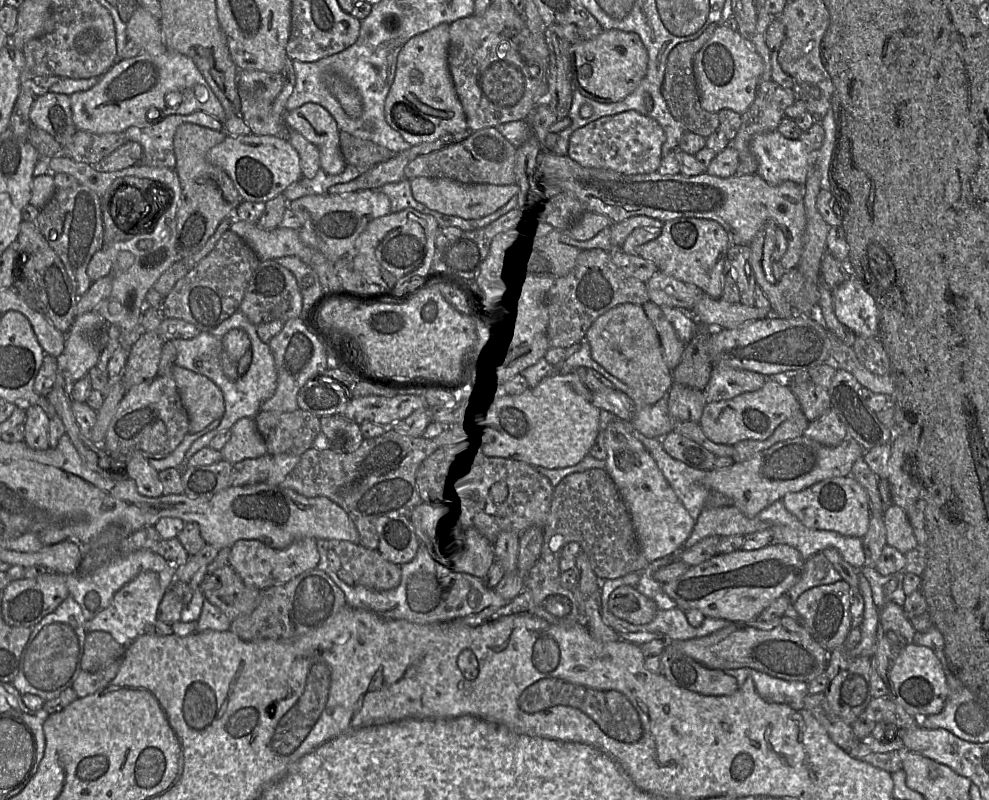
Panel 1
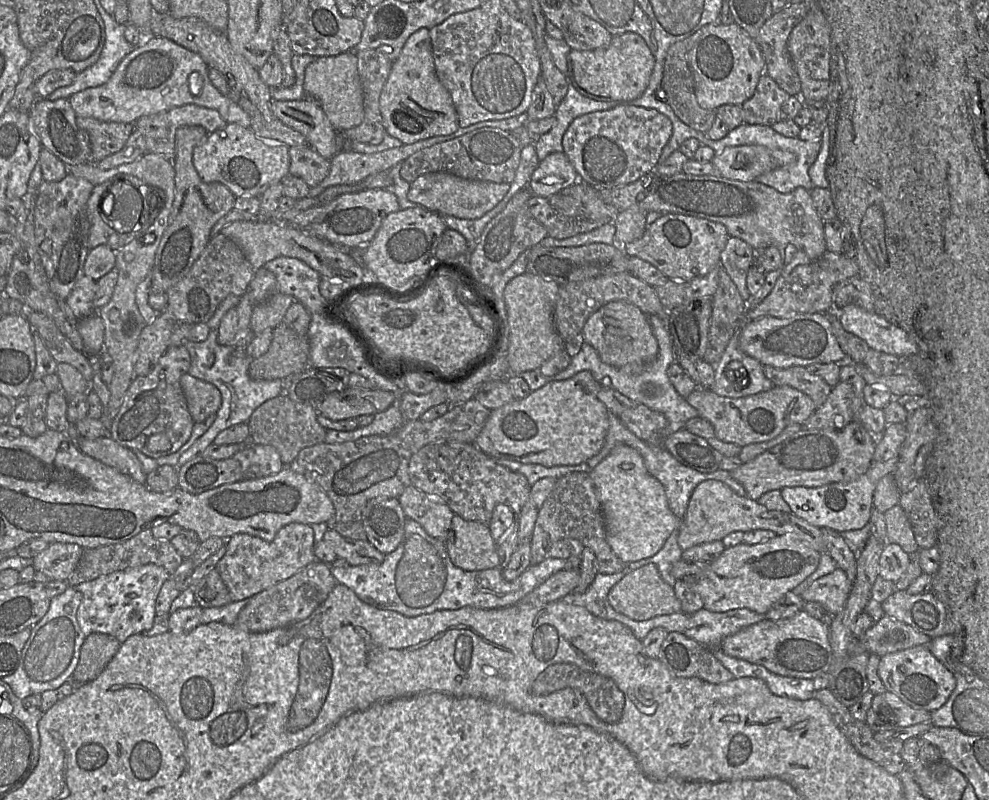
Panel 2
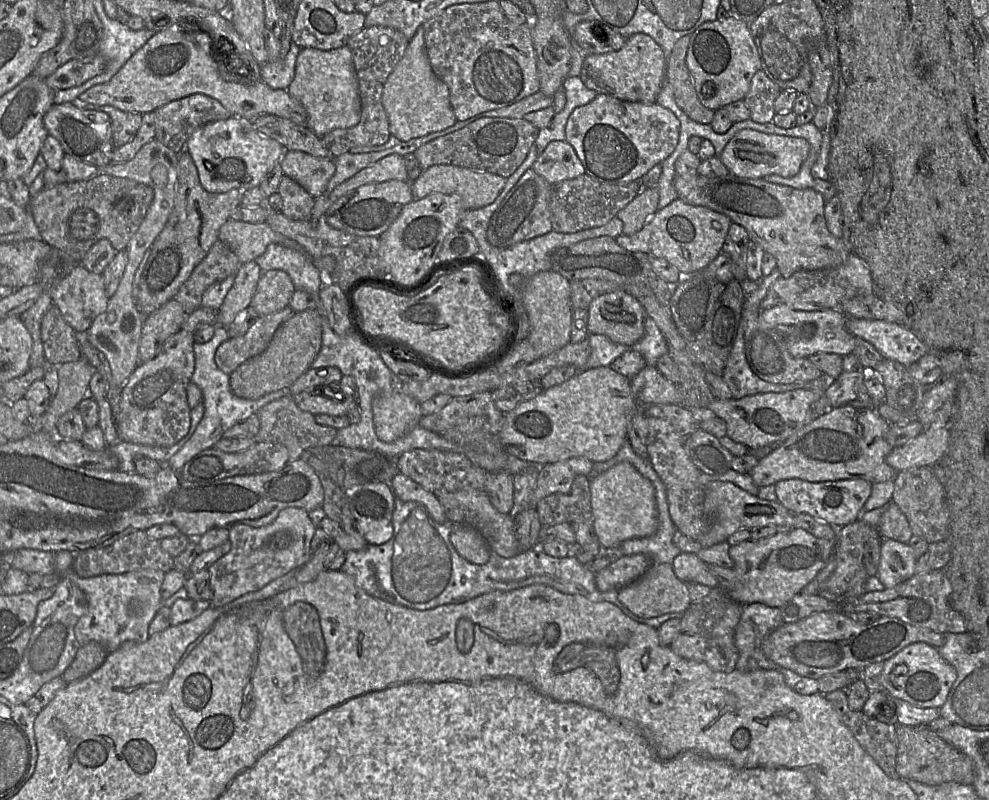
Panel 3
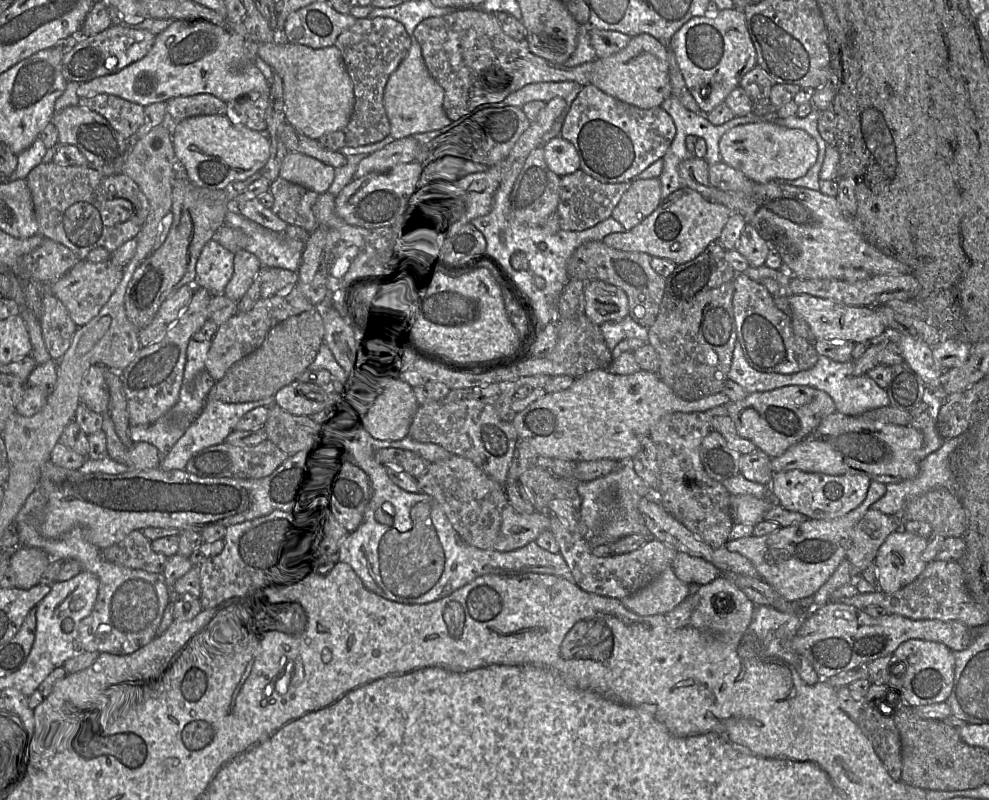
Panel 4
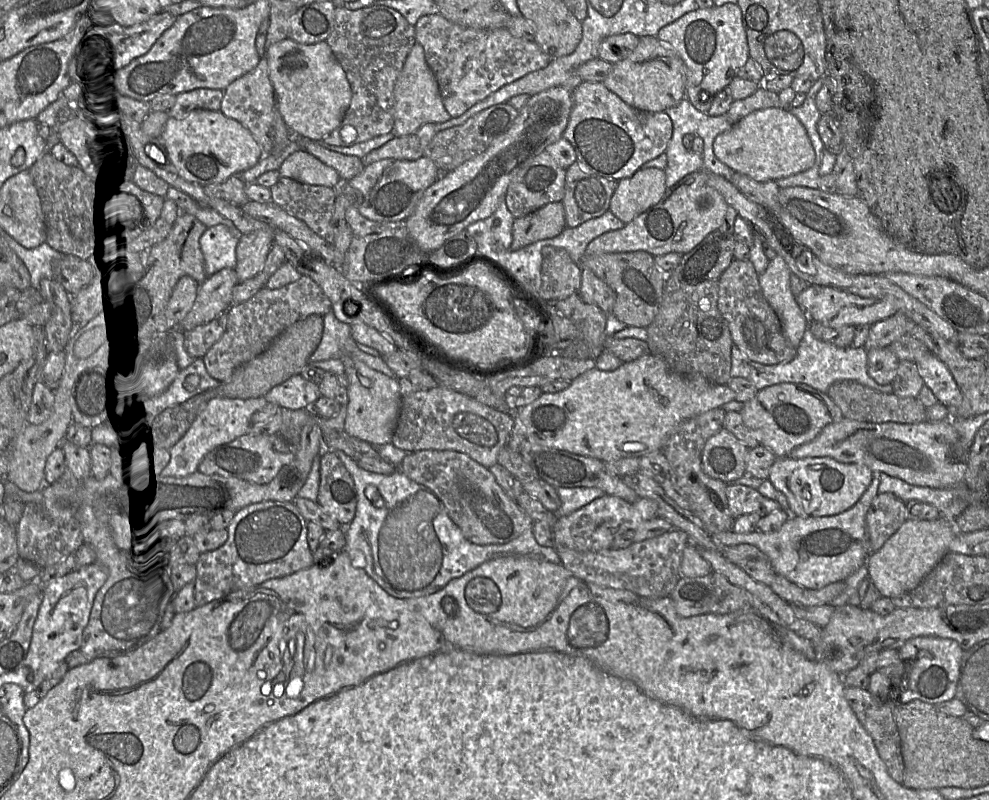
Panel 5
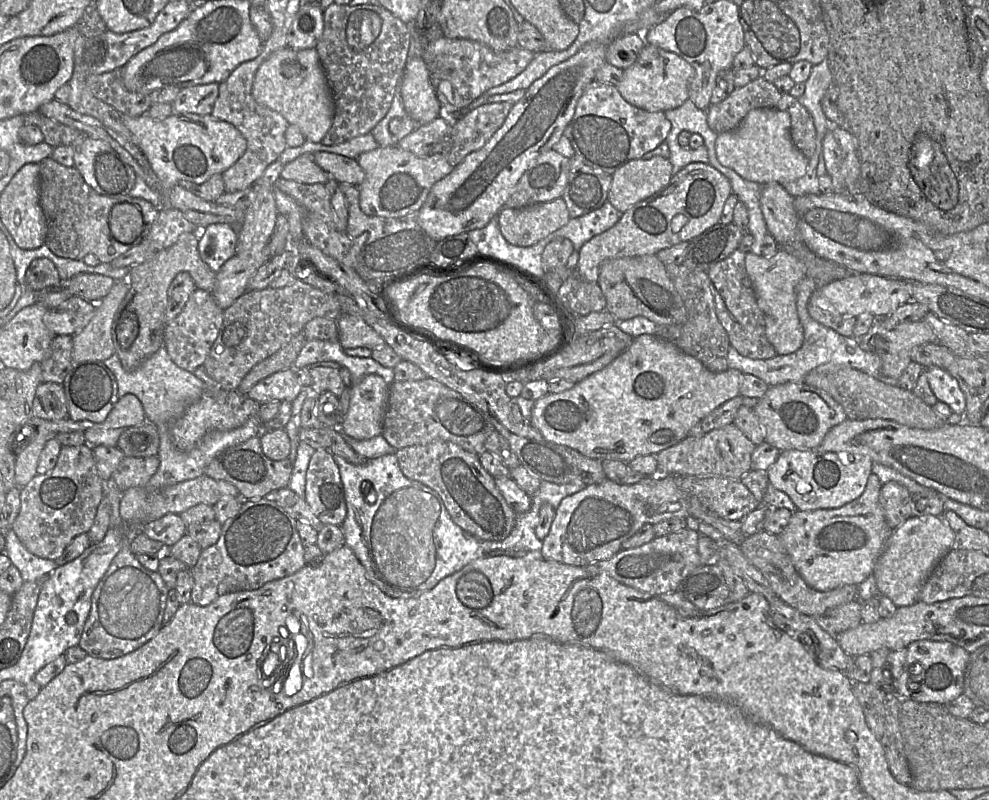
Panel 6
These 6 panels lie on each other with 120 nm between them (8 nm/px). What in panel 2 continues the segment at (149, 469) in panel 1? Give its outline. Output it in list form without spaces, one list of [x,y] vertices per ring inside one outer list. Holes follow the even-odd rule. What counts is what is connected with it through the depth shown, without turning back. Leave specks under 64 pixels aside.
[[[108,434],[95,438],[77,438],[77,447],[86,455],[130,476],[138,483],[146,484],[146,473],[134,451],[114,441]]]

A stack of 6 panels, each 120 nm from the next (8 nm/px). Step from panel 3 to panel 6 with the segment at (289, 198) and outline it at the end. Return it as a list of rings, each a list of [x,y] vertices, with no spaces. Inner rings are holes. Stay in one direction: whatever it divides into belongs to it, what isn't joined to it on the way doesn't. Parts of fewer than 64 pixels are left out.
[[[279,178],[273,187],[281,190],[303,207],[304,217],[302,220],[302,228],[305,239],[326,255],[356,270],[357,257],[368,238],[368,233],[363,232],[358,237],[352,238],[347,232],[340,232],[336,229],[333,221],[333,209],[331,207],[330,196],[325,188],[325,184],[305,184]]]

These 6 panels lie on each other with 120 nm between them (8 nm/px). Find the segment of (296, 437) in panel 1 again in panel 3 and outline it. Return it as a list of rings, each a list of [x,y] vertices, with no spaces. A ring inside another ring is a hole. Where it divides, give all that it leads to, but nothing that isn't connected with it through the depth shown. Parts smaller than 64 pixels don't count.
[[[288,394],[268,403],[257,414],[260,420],[260,428],[254,437],[256,443],[272,442],[282,444],[288,451],[289,461],[300,459],[307,449],[332,444],[337,434],[337,429],[318,424],[315,415],[301,410],[293,397]]]

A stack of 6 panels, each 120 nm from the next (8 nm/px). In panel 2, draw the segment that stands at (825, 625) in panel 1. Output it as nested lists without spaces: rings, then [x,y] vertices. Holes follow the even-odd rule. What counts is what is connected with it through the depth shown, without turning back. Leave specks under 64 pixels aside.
[[[837,567],[832,573],[815,580],[801,597],[804,602],[819,603],[827,612],[830,620],[843,610],[852,584],[846,573]]]

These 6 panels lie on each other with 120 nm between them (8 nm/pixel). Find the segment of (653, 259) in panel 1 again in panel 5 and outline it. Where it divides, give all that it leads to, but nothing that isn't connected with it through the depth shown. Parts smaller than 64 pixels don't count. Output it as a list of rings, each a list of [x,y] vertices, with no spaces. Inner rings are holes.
[[[703,170],[696,171],[667,188],[659,203],[623,228],[606,232],[592,240],[585,249],[585,256],[635,251],[646,251],[654,257],[670,252],[684,255],[708,234],[720,228],[727,209],[728,205],[722,195],[707,185],[706,173]]]

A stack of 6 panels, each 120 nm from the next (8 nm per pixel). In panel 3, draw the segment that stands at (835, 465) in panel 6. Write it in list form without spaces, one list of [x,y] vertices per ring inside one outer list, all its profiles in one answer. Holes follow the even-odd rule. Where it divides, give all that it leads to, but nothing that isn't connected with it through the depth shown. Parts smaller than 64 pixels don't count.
[[[801,479],[781,480],[775,485],[777,502],[790,513],[808,514],[816,520],[840,528],[860,519],[862,509],[871,495],[872,483],[863,479],[826,481],[820,483]]]

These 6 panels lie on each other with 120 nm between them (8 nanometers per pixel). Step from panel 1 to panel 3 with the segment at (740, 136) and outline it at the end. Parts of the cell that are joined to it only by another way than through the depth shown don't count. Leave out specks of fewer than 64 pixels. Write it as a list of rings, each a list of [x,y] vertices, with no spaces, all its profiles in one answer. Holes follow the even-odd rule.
[[[758,70],[750,84],[750,89],[743,99],[750,110],[750,119],[757,123],[771,122],[776,114],[775,100],[782,89],[766,73]]]

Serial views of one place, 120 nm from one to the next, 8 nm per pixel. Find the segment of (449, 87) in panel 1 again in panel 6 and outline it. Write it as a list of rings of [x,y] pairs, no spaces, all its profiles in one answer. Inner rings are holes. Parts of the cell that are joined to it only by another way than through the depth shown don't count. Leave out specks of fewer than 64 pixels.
[[[422,56],[408,58],[401,96],[407,114],[419,125],[428,124],[440,116],[441,105]]]

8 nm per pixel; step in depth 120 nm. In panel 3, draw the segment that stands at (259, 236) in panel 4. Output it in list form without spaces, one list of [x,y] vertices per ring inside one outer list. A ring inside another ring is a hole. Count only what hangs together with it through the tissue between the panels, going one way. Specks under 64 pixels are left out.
[[[269,244],[265,252],[255,259],[263,272],[282,270],[292,279],[296,289],[310,293],[316,305],[321,304],[319,293],[324,285],[324,276],[314,261],[305,253],[286,248],[279,244]]]

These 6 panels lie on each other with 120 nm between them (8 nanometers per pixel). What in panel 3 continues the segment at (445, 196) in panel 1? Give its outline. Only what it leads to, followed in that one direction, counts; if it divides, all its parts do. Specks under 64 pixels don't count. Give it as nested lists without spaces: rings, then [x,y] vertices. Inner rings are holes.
[[[433,165],[423,170],[412,182],[414,199],[422,199],[432,193],[457,195],[464,210],[474,210],[491,204],[505,186],[506,178],[489,172],[479,172],[454,165]]]

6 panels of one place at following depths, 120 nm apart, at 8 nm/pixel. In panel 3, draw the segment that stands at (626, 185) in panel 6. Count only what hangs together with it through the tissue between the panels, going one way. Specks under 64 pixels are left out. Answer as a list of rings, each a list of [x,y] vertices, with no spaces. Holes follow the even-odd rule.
[[[645,186],[615,217],[623,224],[622,234],[632,235],[640,231],[658,210],[657,186]]]

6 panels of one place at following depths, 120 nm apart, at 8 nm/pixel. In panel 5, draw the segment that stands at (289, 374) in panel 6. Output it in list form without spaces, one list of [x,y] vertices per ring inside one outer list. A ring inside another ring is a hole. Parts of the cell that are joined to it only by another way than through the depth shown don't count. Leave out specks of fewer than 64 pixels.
[[[296,374],[283,383],[273,387],[263,396],[268,403],[273,403],[281,409],[299,410],[311,409],[321,397],[317,384],[306,381]]]

